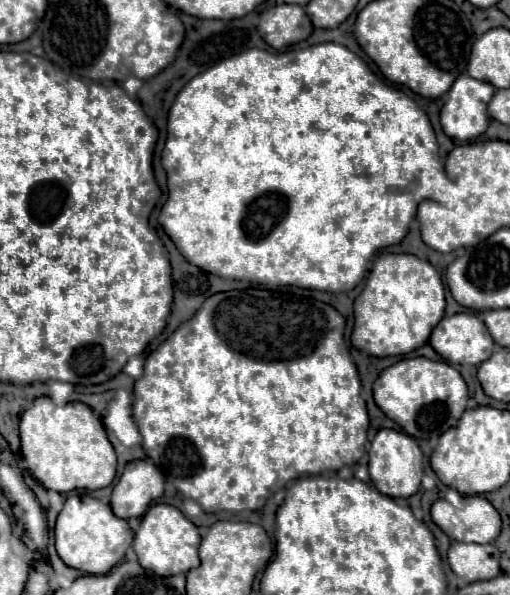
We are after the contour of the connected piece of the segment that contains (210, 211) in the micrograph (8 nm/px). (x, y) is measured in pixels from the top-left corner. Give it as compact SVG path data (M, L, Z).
M335 42L284 52L251 48L219 61L213 68L197 74L183 86L173 102L173 110L169 110L167 130L169 138L161 158L167 172L169 198L159 214L159 224L187 262L221 278L247 280L267 286L349 292L363 280L367 264L377 250L399 244L405 238L419 202L425 198L447 202L453 186L453 182L443 172L443 164L439 164L439 148L427 114L407 94L379 80L357 54Z

